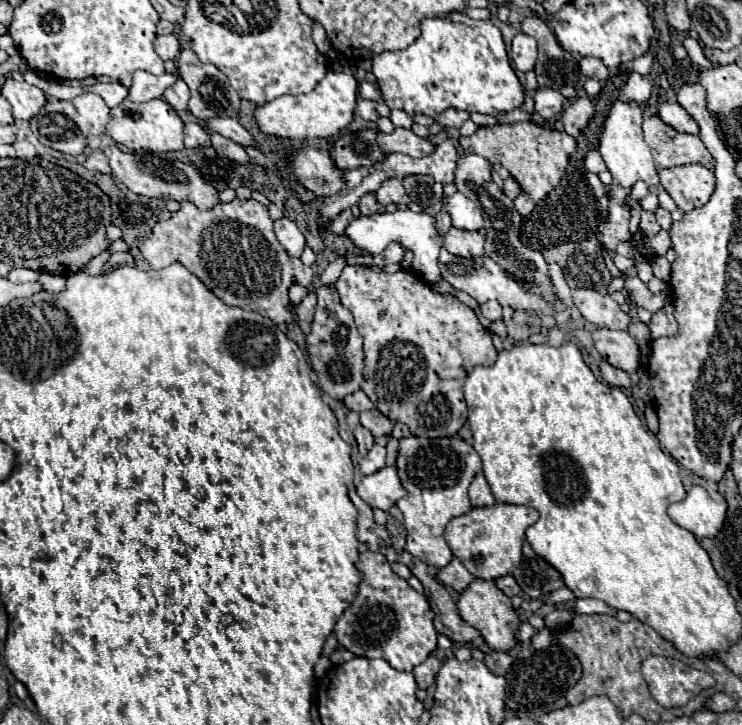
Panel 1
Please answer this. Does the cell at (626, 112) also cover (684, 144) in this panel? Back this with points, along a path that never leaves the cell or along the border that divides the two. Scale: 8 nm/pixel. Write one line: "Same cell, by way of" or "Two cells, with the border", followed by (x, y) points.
Two cells, with the border (645, 115), (643, 118), (642, 125), (643, 138), (644, 141), (648, 144), (648, 147), (650, 147), (651, 149), (657, 168)

